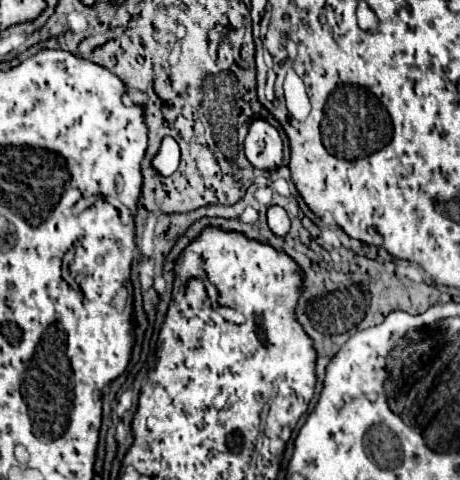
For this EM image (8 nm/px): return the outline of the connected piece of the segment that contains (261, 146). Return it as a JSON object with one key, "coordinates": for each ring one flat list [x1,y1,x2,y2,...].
{"coordinates":[[254,116,244,140,244,154,254,168,260,170,278,168,284,158,280,132,266,118]]}

